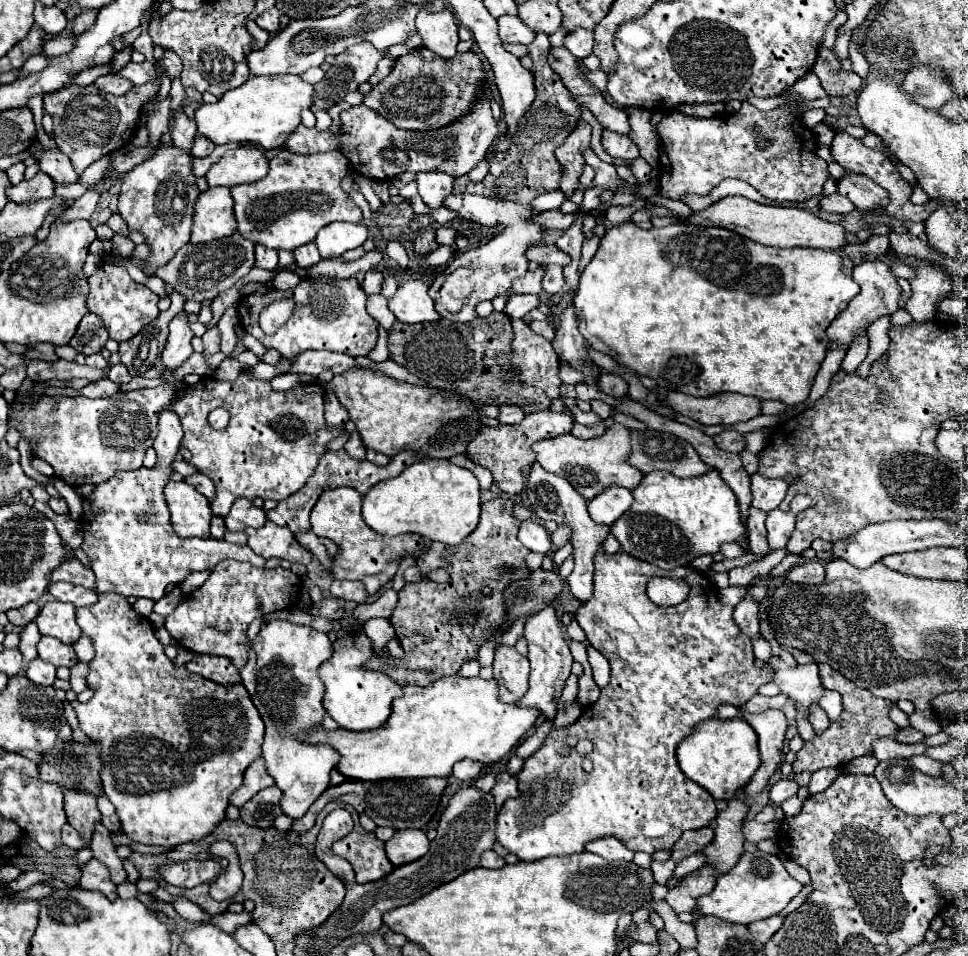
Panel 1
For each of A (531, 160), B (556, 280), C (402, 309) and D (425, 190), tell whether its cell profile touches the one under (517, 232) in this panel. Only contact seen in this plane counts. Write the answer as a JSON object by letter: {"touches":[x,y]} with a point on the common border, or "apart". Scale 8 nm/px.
{"A":{"touches":[492,197]},"B":"apart","C":{"touches":[433,302]},"D":{"touches":[446,197]}}

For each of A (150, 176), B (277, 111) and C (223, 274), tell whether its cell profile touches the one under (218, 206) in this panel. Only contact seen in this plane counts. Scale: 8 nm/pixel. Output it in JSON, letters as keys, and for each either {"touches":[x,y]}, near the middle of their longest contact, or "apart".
{"A":{"touches":[191,216]},"B":"apart","C":{"touches":[212,240]}}

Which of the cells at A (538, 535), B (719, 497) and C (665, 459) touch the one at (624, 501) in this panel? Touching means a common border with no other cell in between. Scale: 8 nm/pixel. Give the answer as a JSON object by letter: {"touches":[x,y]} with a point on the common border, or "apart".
{"A":"apart","B":{"touches":[627,510]},"C":"apart"}

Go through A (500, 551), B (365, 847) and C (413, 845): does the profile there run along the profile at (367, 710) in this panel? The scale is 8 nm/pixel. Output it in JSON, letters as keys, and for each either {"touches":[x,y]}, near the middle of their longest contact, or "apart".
{"A":{"touches":[382,672]},"B":"apart","C":"apart"}

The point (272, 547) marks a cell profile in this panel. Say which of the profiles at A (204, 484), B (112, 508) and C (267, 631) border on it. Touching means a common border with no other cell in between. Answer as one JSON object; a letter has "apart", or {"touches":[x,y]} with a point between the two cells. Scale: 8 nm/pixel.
{"A":"apart","B":{"touches":[255,552]},"C":"apart"}

